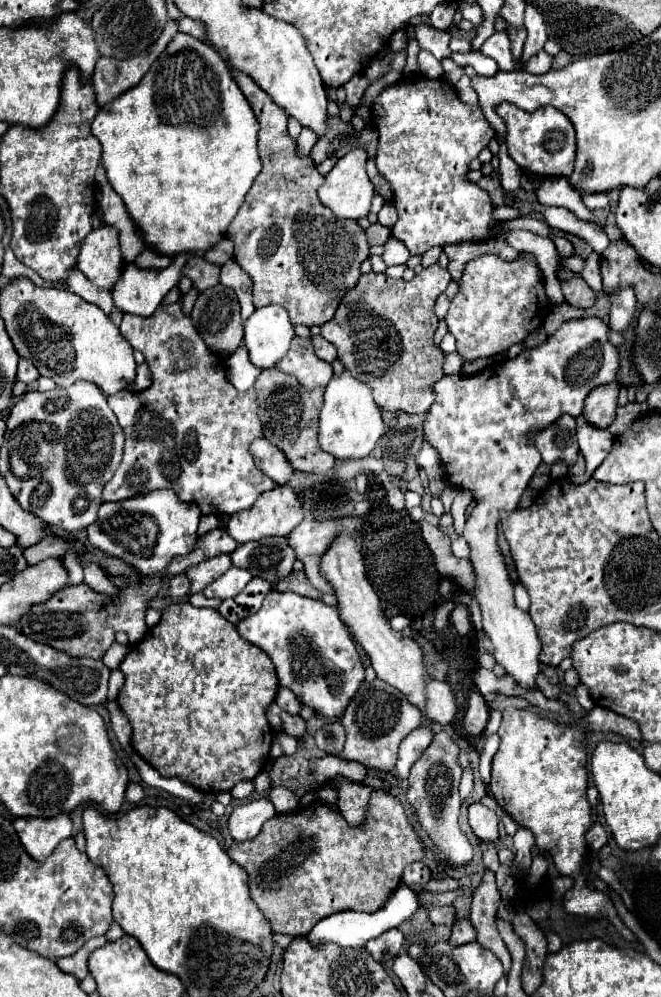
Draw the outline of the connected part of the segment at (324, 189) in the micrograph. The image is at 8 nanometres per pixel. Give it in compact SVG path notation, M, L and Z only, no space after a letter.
M356 148L348 152L344 158L338 160L338 164L326 174L326 182L318 190L320 202L330 208L338 218L352 218L358 220L362 216L368 216L370 210L370 200L374 194L374 186L366 174L366 160L368 154L364 148Z

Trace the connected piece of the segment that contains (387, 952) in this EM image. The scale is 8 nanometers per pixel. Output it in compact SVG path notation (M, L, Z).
M394 928L394 930L380 934L378 938L372 938L370 942L366 942L364 948L372 954L374 960L384 962L386 958L396 958L400 952L404 952L404 946L406 946L404 934L398 928Z

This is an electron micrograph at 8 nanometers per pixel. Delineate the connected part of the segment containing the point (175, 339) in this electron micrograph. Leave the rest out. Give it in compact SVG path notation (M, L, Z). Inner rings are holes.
M182 300L168 306L162 304L152 316L142 318L142 338L128 338L128 342L134 350L144 354L152 372L152 384L142 392L122 390L108 396L108 406L126 434L126 444L124 460L112 480L106 482L102 500L126 500L156 488L172 488L182 502L196 502L202 508L202 514L234 514L250 508L258 494L272 490L276 484L256 468L250 454L250 444L264 438L256 390L250 388L240 392L232 386L222 362L208 350L200 334L194 330L190 314L184 314Z

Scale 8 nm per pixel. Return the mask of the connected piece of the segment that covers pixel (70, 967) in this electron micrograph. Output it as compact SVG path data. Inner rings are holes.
M98 936L98 938L92 938L88 940L76 954L72 956L66 956L66 958L58 958L56 964L62 972L68 972L72 976L76 976L78 980L82 980L86 974L88 974L88 956L92 954L94 948L100 948L104 946L108 940L104 936Z

